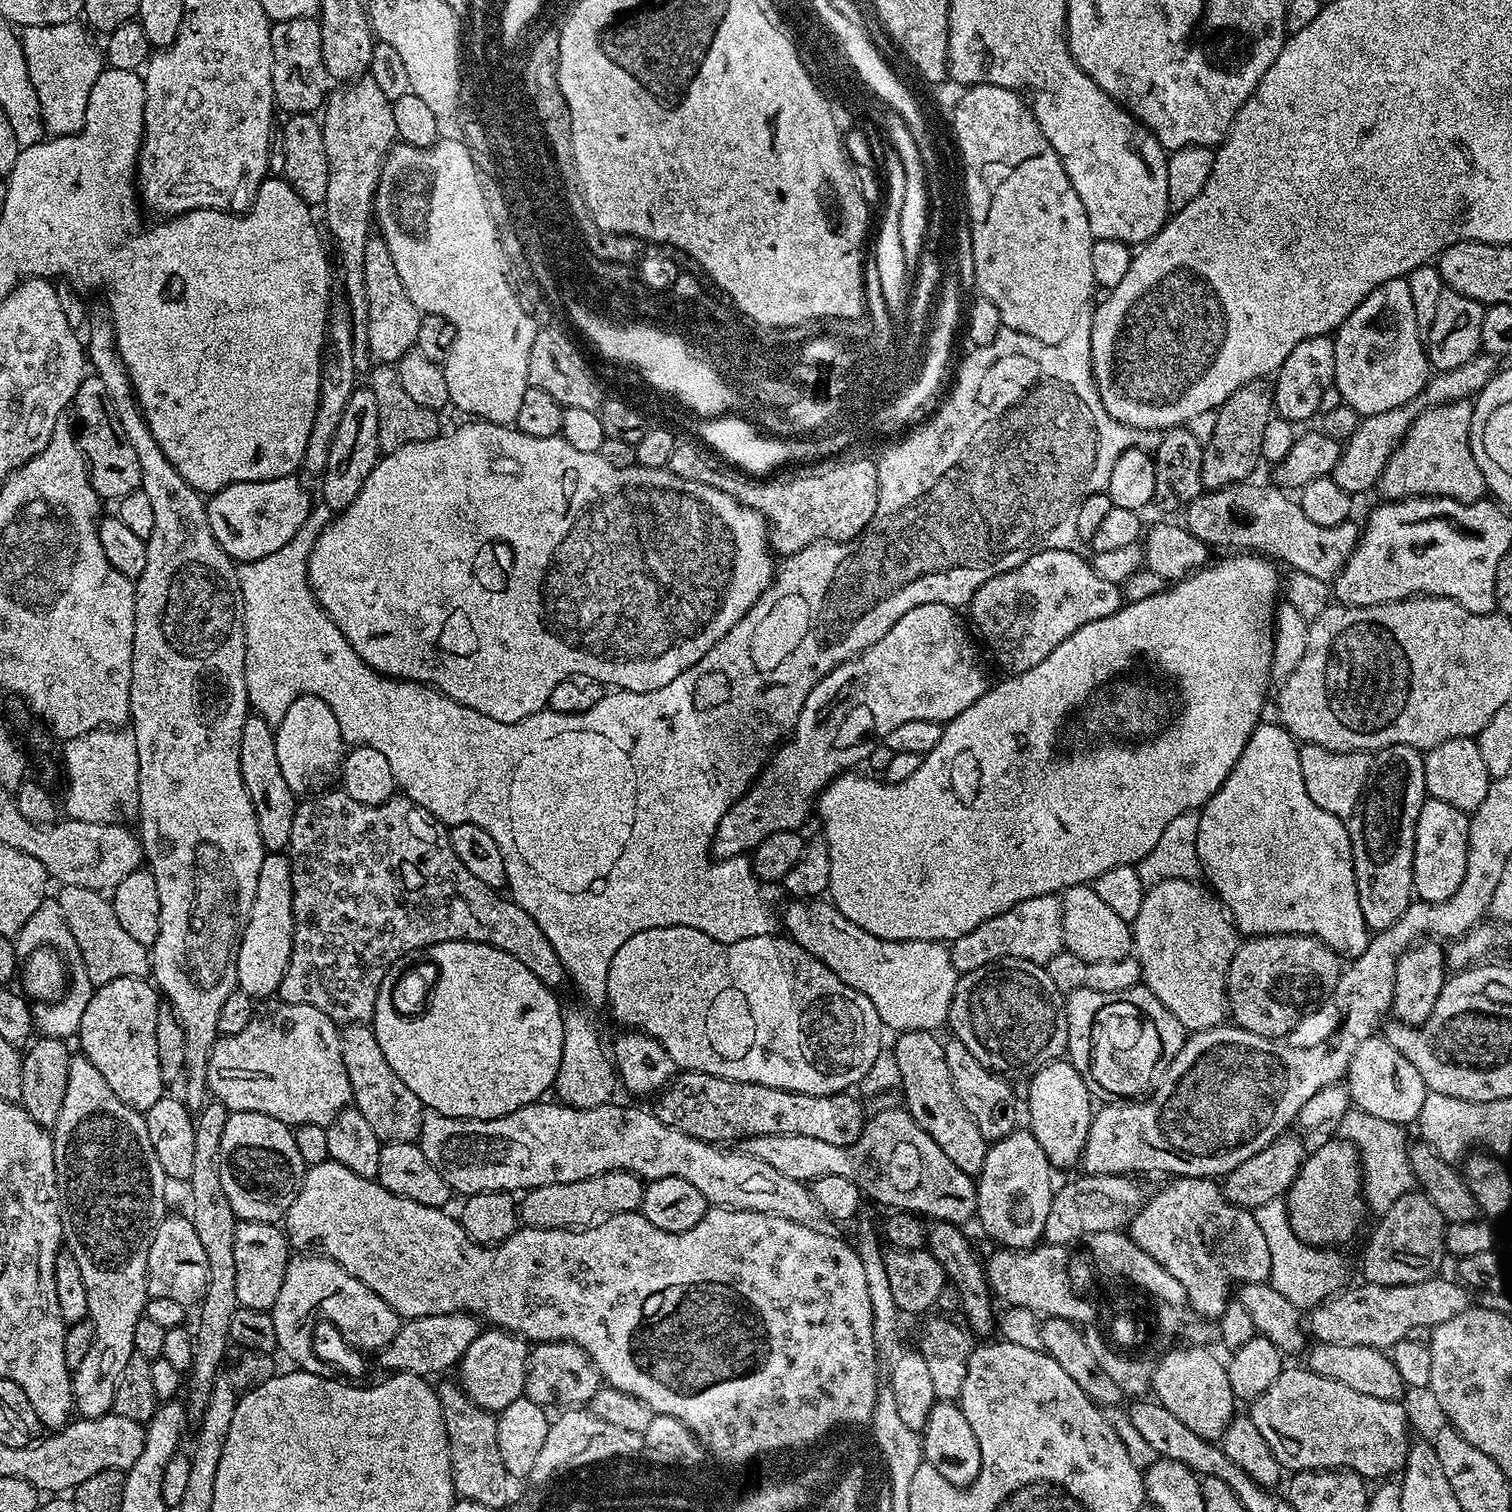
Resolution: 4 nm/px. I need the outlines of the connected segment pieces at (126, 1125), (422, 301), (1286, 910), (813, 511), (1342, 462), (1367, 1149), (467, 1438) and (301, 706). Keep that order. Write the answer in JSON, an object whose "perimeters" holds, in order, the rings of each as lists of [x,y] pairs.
{"perimeters":[[[[83,1054],[73,1055],[70,1059],[70,1070],[66,1078],[66,1098],[62,1098],[62,1111],[58,1114],[58,1122],[50,1130],[52,1145],[54,1146],[54,1166],[56,1167],[56,1185],[60,1191],[60,1221],[64,1224],[63,1243],[78,1258],[78,1267],[82,1270],[82,1282],[86,1282],[86,1302],[88,1303],[88,1319],[92,1321],[92,1345],[90,1354],[82,1358],[82,1362],[72,1372],[72,1403],[75,1411],[85,1420],[93,1420],[99,1416],[106,1416],[112,1412],[114,1390],[118,1390],[118,1378],[122,1378],[122,1370],[126,1370],[126,1362],[130,1362],[134,1346],[134,1326],[138,1326],[140,1317],[144,1315],[144,1308],[149,1302],[148,1294],[148,1255],[150,1242],[154,1238],[156,1228],[166,1215],[164,1209],[164,1184],[166,1177],[158,1158],[154,1154],[154,1146],[150,1146],[150,1133],[146,1131],[146,1122],[143,1115],[135,1108],[126,1106],[106,1086],[106,1078],[90,1066],[90,1062]]],[[[440,138],[429,148],[394,143],[380,172],[372,211],[375,227],[380,227],[379,239],[390,250],[390,258],[394,258],[394,270],[398,270],[402,286],[406,286],[410,302],[421,313],[446,318],[456,330],[448,359],[442,364],[451,403],[469,412],[469,417],[511,425],[522,406],[522,394],[530,386],[528,363],[534,337],[532,324],[516,308],[516,300],[512,300],[512,292],[508,292],[508,284],[500,276],[501,253],[494,242],[497,227],[494,212],[487,208],[486,188],[476,182],[470,156],[471,149],[463,140]]],[[[1257,724],[1236,765],[1220,789],[1199,809],[1199,814],[1200,870],[1203,879],[1230,913],[1237,933],[1248,938],[1313,936],[1341,957],[1355,958],[1364,953],[1370,930],[1358,906],[1358,886],[1354,878],[1347,823],[1341,817],[1314,806],[1314,798],[1306,794],[1298,741],[1283,724]]],[[[681,439],[674,446],[668,471],[678,478],[702,482],[706,486],[714,486],[714,490],[729,492],[745,508],[762,513],[768,525],[769,545],[773,553],[780,555],[781,552],[781,557],[787,558],[806,546],[827,540],[853,540],[874,518],[880,489],[875,459],[863,460],[860,456],[845,455],[843,458],[796,466],[771,478],[757,478],[726,463],[695,439],[687,439]]],[[[1477,354],[1473,360],[1454,370],[1436,372],[1429,379],[1423,392],[1413,398],[1409,404],[1403,404],[1401,408],[1395,408],[1382,414],[1363,417],[1356,433],[1340,449],[1340,457],[1331,473],[1332,480],[1338,482],[1338,486],[1342,486],[1342,490],[1346,490],[1350,494],[1368,491],[1371,493],[1375,489],[1377,481],[1380,480],[1380,474],[1386,466],[1386,462],[1392,457],[1392,451],[1399,446],[1408,432],[1408,427],[1412,425],[1419,412],[1431,408],[1433,404],[1446,404],[1475,397],[1496,375],[1497,371],[1497,357],[1491,354]]],[[[1349,1110],[1340,1120],[1338,1131],[1343,1139],[1352,1141],[1360,1155],[1362,1195],[1369,1213],[1383,1214],[1402,1194],[1413,1191],[1412,1167],[1408,1161],[1410,1139],[1401,1125],[1374,1118],[1374,1114]]],[[[441,1379],[435,1385],[438,1402],[442,1406],[442,1418],[446,1422],[446,1438],[450,1446],[450,1470],[459,1499],[478,1502],[494,1510],[504,1508],[512,1500],[508,1489],[510,1477],[506,1462],[502,1462],[502,1450],[498,1450],[498,1426],[496,1416],[474,1403],[459,1383]]],[[[299,696],[290,702],[290,710],[282,714],[279,724],[274,728],[276,734],[276,753],[278,754],[278,766],[282,766],[282,778],[286,778],[286,786],[297,794],[312,794],[317,790],[333,783],[334,777],[340,771],[340,765],[344,763],[346,745],[342,738],[342,730],[338,726],[338,718],[334,718],[334,710],[322,702],[317,696]]]]}

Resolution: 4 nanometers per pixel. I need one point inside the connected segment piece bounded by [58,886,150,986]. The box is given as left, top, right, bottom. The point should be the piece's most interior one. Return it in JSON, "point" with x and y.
{"point":[106,951]}

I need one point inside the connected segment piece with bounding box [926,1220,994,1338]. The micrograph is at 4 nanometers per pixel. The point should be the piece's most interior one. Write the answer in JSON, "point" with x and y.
{"point":[946,1241]}

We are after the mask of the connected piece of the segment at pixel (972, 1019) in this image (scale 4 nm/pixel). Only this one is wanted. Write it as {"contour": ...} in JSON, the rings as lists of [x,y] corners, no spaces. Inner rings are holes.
{"contour":[[[995,960],[981,968],[963,973],[957,979],[954,998],[950,1002],[947,1027],[952,1027],[951,1035],[982,1062],[991,1072],[1015,1078],[1021,1074],[1031,1074],[1051,1060],[1061,1059],[1068,1046],[1068,1023],[1064,1013],[1065,997],[1050,982],[1047,967],[1029,960]]]}

